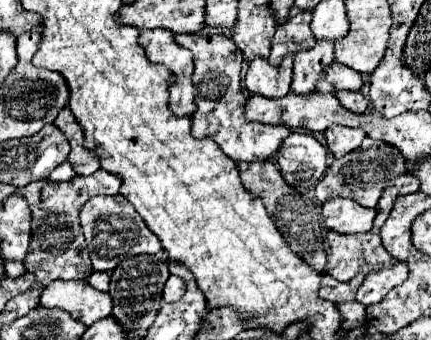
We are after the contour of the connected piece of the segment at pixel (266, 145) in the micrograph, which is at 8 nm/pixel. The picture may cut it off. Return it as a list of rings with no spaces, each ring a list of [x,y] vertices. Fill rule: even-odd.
[[[177,34],[177,44],[193,52],[193,86],[197,112],[193,116],[193,136],[211,138],[231,160],[235,162],[257,162],[269,160],[281,142],[293,132],[287,126],[257,124],[243,116],[243,92],[239,86],[241,72],[241,50],[225,34]]]

